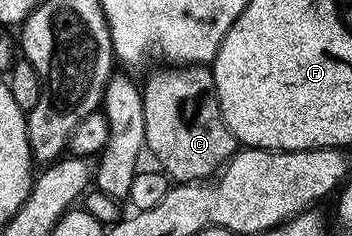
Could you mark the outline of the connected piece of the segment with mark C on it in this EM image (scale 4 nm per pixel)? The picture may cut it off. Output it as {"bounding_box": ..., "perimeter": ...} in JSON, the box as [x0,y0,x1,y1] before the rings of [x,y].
{"bounding_box":[142,64,238,183],"perimeter":[[[204,64],[156,70],[142,82],[144,144],[173,183],[203,182],[220,173],[238,149],[220,111],[211,69]]]}

